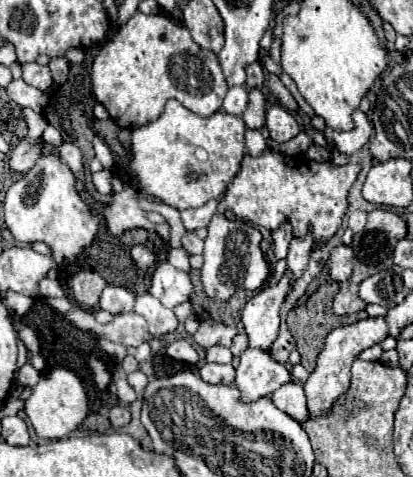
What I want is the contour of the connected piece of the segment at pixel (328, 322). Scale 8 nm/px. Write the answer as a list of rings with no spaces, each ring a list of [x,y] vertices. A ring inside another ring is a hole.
[[[330,279],[330,281],[326,281],[324,285],[320,285],[314,295],[308,297],[306,309],[294,307],[294,309],[288,313],[288,317],[286,317],[288,329],[292,331],[292,335],[294,335],[294,339],[296,339],[296,349],[298,349],[300,355],[302,355],[302,365],[304,365],[308,371],[314,371],[314,367],[316,367],[316,357],[318,357],[318,353],[322,351],[324,339],[326,339],[326,335],[328,335],[332,329],[342,327],[342,325],[350,325],[350,323],[356,323],[356,321],[368,317],[368,313],[354,313],[354,315],[344,315],[344,317],[334,315],[334,313],[332,313],[332,299],[334,299],[336,293],[338,293],[338,283]]]

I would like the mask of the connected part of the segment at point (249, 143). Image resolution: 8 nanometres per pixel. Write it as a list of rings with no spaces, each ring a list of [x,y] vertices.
[[[252,129],[246,131],[246,149],[248,149],[248,155],[258,157],[258,155],[262,155],[266,151],[266,147],[268,145],[266,145],[264,137],[258,131],[252,131]]]

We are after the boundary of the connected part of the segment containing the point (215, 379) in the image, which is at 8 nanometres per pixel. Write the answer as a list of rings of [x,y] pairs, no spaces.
[[[206,363],[200,367],[200,377],[208,383],[222,383],[232,385],[234,383],[234,367],[232,365],[220,365],[220,363]]]

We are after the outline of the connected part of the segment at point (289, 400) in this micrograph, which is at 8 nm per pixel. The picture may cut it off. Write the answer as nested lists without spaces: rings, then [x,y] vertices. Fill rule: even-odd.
[[[292,381],[292,383],[286,383],[282,385],[280,389],[276,389],[270,397],[274,401],[274,405],[288,413],[290,417],[294,417],[296,421],[304,423],[308,421],[308,409],[306,409],[306,397],[304,397],[304,389],[302,389],[302,383],[298,381]]]

